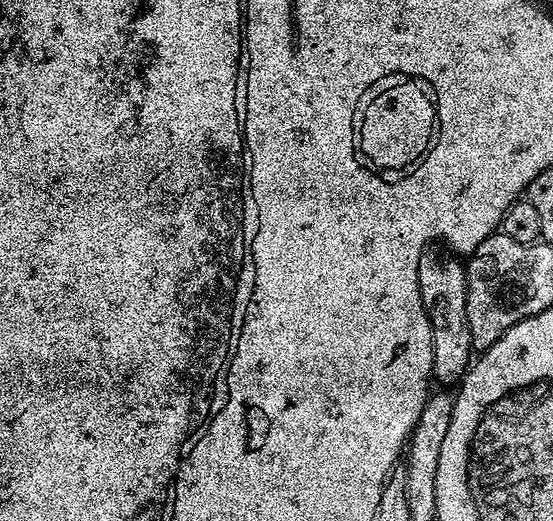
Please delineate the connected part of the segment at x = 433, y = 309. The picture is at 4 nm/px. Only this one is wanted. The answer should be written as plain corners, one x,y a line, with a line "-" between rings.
447,255
448,257
440,257
437,261
432,261
423,266
422,272
418,275
418,287
420,288
420,298
424,304
424,308
428,310
428,318
430,319
430,331
432,332
432,375
438,382
441,381
441,386
452,387
463,378
464,374
468,372
470,366
474,361
474,350
472,348
472,340
470,339
470,319
466,319
466,275
468,270
465,262
459,256

